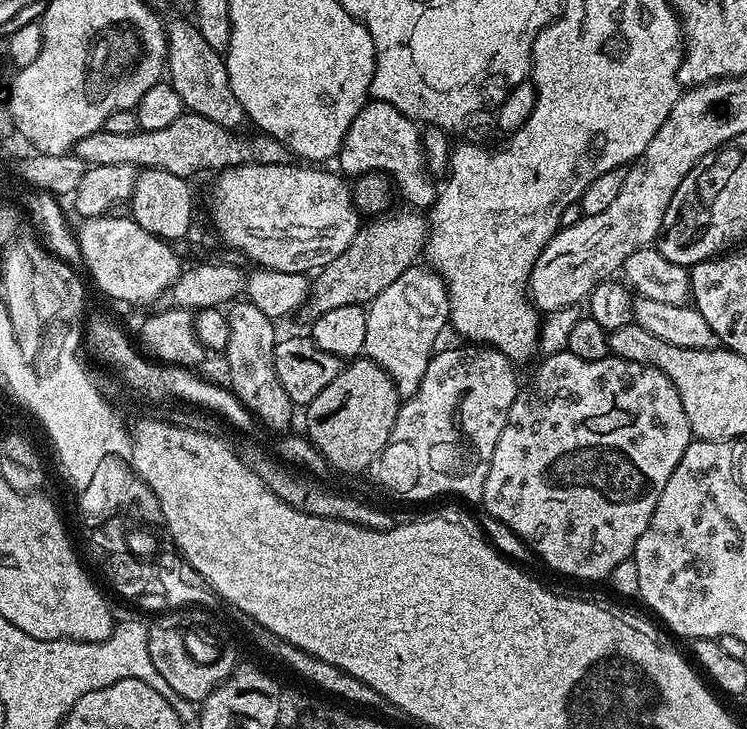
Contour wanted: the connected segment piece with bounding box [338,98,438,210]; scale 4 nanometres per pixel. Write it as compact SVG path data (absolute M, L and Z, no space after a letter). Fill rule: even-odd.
M372 98L364 109L350 122L346 138L340 147L339 171L345 177L364 176L367 172L378 172L388 177L389 181L404 195L405 205L416 210L431 209L438 195L437 185L432 185L433 173L426 167L424 142L417 121L412 120L402 110L390 106L390 102Z

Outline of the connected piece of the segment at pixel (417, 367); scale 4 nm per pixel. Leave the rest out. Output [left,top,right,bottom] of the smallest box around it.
[363,266,450,398]

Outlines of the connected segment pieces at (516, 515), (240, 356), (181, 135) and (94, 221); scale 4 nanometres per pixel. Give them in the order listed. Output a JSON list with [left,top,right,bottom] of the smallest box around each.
[[482,350,693,580],[224,300,295,431],[74,111,290,178],[75,214,182,304]]

